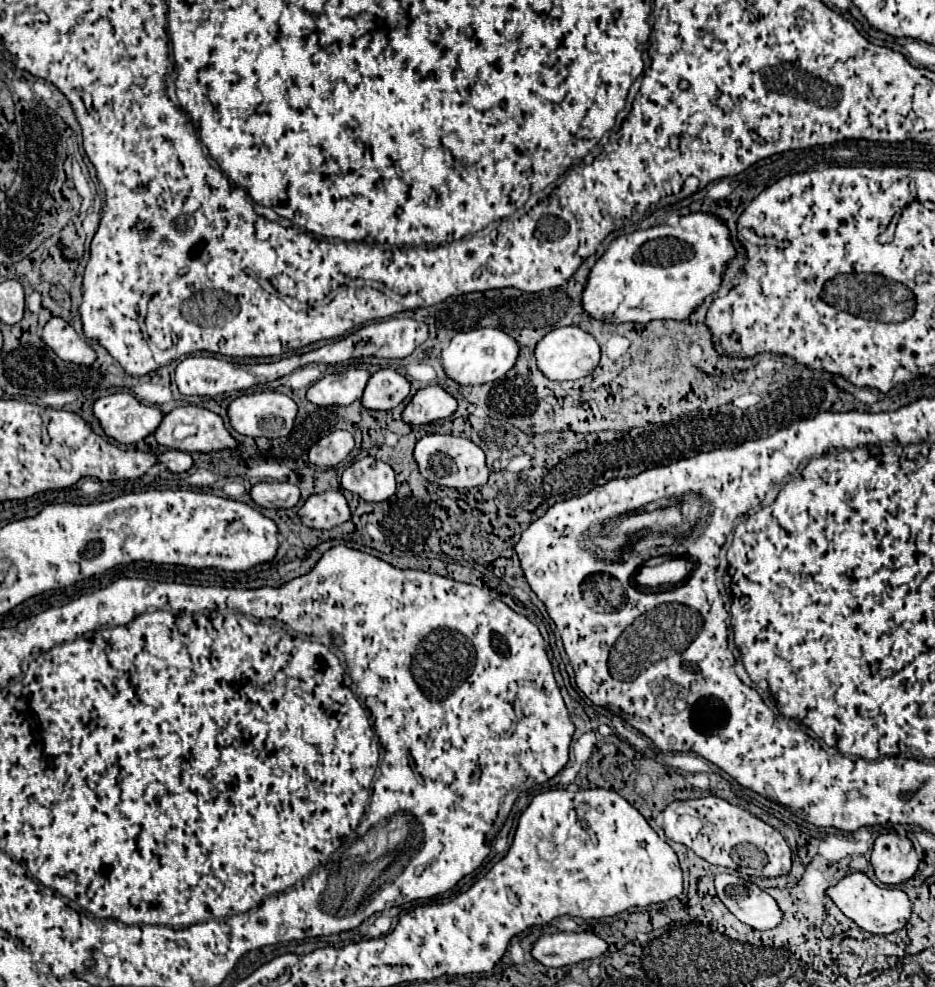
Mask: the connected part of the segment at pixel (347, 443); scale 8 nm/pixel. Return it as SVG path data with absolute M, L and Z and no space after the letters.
M336 430L332 434L326 434L310 448L310 462L316 466L336 466L340 464L350 450L354 448L354 438L346 430Z

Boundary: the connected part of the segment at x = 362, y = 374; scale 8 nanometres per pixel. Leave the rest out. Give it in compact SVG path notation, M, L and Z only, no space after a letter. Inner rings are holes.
M350 368L342 374L328 374L308 388L306 398L316 406L352 404L362 398L368 378L370 374L358 368Z

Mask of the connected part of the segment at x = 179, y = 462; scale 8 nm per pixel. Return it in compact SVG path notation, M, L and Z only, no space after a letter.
M168 450L160 456L160 462L166 464L172 472L186 472L192 466L192 458L186 452L180 450Z

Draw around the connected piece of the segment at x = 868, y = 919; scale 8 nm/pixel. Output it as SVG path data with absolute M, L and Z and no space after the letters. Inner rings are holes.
M854 872L850 876L844 876L836 886L828 890L828 896L836 902L836 906L854 920L862 930L872 934L892 934L906 926L912 914L912 902L910 898L898 890L898 888L880 888L876 886L866 874Z

